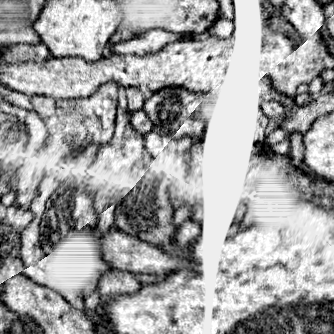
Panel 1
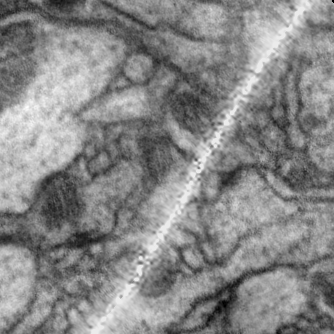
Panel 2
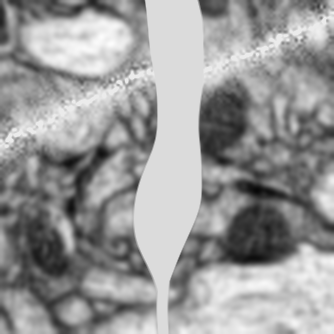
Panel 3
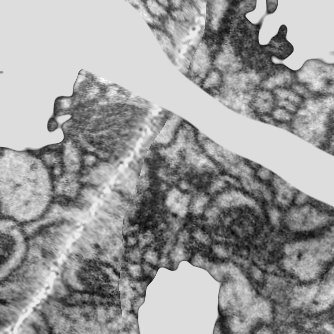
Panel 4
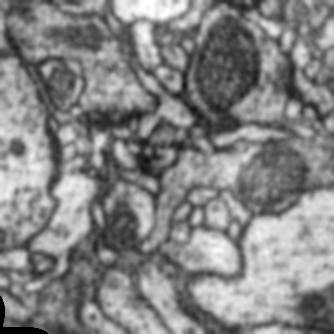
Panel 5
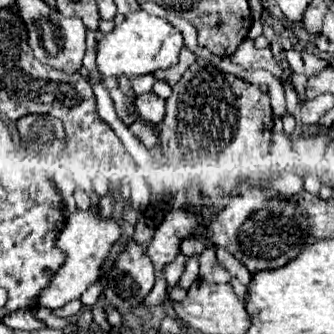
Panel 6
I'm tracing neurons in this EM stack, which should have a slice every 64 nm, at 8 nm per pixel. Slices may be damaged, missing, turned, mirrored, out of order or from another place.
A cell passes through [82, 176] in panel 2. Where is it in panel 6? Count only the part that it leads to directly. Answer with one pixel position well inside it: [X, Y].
[236, 267]

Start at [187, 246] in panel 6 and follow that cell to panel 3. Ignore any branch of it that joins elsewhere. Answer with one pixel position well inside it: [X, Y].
[190, 246]

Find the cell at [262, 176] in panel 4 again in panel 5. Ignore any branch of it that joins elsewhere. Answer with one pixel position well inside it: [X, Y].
[180, 232]

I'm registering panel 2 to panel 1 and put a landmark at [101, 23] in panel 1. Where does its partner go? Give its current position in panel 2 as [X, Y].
[248, 313]

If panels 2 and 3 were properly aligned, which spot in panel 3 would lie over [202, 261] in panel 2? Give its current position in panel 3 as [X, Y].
[137, 100]

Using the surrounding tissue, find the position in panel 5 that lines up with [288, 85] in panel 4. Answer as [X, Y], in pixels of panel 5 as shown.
[231, 214]

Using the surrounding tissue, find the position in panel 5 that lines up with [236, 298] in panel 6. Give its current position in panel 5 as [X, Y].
[237, 245]

